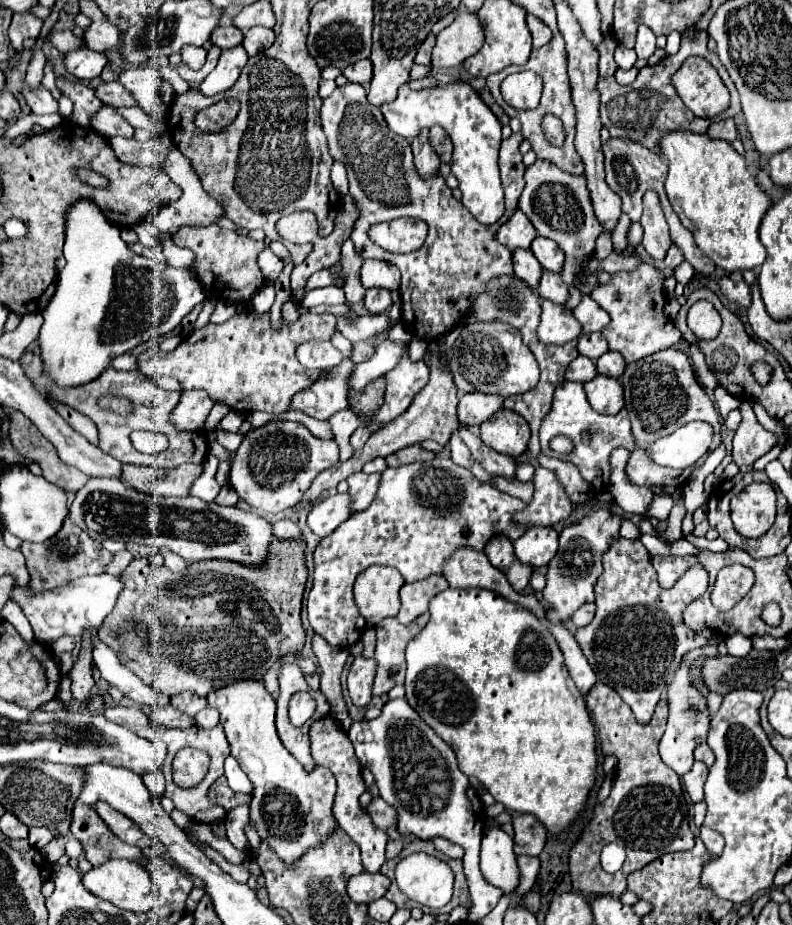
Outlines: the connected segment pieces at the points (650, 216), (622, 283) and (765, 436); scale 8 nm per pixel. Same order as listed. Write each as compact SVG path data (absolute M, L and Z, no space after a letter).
M646 192L644 194L644 212L640 218L640 224L644 228L644 240L642 248L652 256L654 260L662 260L666 256L666 250L672 246L670 234L668 234L668 224L660 208L660 200L656 192Z
M642 264L632 274L626 274L626 272L614 274L608 284L598 284L594 292L590 294L592 300L598 302L610 314L610 324L602 332L604 338L608 340L608 348L620 352L628 364L648 354L666 350L678 344L682 338L680 330L674 326L672 320L666 318L662 310L666 304L662 282L664 282L664 276L660 270L648 264Z
M744 400L738 410L742 414L742 422L734 434L732 458L734 464L742 468L752 466L760 456L766 454L776 444L776 436L760 426L750 402Z

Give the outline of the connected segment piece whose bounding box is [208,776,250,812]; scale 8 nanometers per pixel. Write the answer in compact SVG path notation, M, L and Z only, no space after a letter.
M220 776L214 782L212 790L208 790L208 798L212 798L212 802L222 806L226 812L230 812L232 808L236 808L240 804L248 804L250 802L250 794L242 794L242 798L240 798L240 794L230 790L230 786L226 784L226 776Z

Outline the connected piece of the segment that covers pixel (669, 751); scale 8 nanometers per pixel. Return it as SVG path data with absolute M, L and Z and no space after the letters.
M692 650L682 658L680 668L676 670L674 680L666 688L666 702L668 702L668 724L666 732L660 740L660 756L662 760L678 774L686 774L694 764L694 748L702 742L706 742L708 726L710 726L710 714L708 714L708 702L706 694L698 688L698 684L692 678L692 662L698 658L698 650Z

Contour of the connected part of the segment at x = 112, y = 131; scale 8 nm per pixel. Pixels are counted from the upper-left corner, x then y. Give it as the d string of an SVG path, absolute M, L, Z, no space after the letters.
M102 106L100 114L96 114L92 118L92 128L96 132L100 132L100 134L106 134L106 136L132 138L134 136L134 128L130 124L126 124L116 110L113 106Z

